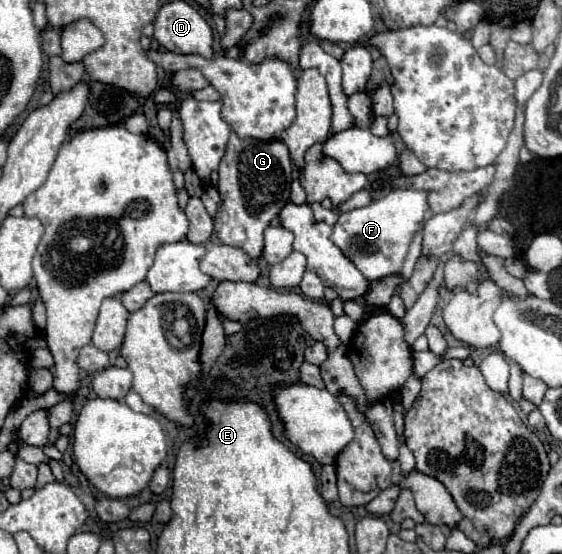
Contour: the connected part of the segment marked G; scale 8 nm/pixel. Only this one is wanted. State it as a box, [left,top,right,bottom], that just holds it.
[214,131,292,259]

